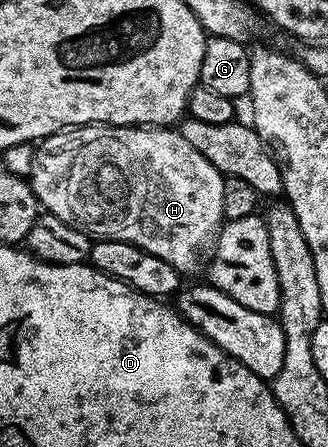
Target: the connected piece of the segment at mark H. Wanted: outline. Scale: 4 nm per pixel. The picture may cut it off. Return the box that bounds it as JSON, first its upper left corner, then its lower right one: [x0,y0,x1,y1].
[30,125,225,277]

